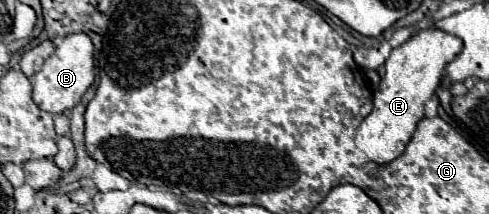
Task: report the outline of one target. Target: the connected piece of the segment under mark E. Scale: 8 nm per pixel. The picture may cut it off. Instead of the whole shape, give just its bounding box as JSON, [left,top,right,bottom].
[357,26,463,164]

